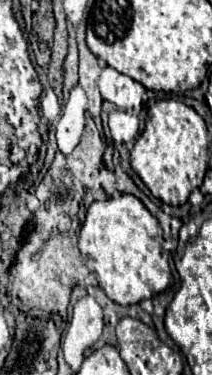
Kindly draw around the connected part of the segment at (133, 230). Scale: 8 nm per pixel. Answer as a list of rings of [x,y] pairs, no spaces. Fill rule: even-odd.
[[[120,195],[118,199],[94,201],[90,205],[86,213],[86,221],[80,229],[80,253],[86,265],[90,267],[90,271],[96,273],[98,283],[104,289],[104,293],[122,307],[154,297],[156,293],[164,291],[172,279],[168,259],[162,255],[162,247],[158,243],[158,219],[134,195]]]

